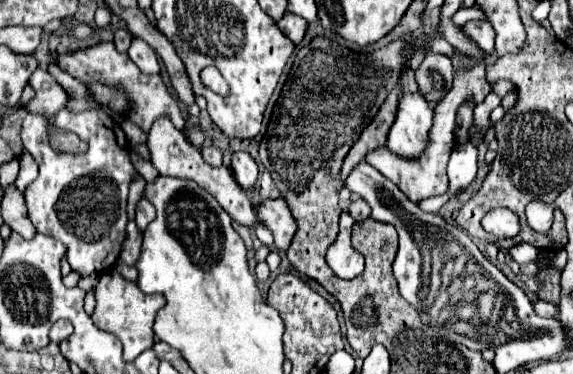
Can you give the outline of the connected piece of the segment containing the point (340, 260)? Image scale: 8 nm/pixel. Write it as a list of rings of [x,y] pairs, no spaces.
[[[342,213],[340,235],[336,239],[336,245],[330,245],[330,251],[326,253],[326,261],[330,269],[336,275],[338,271],[342,271],[340,279],[354,279],[364,271],[364,257],[350,243],[352,225],[354,225],[354,219],[348,213]]]

